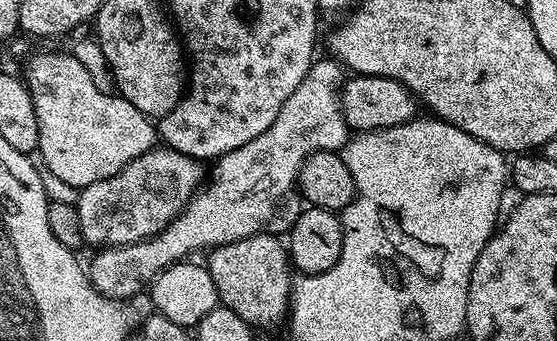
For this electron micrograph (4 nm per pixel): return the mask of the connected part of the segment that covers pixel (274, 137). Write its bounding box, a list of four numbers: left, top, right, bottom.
[87,60,351,300]

